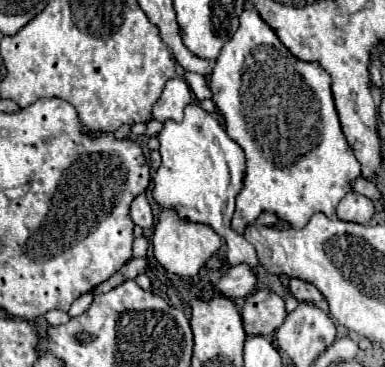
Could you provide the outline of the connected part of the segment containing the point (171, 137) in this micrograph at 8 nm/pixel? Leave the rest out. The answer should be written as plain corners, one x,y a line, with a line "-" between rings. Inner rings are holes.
199,104
185,108
183,122
165,122
159,134
161,166
153,178
153,200
163,210
177,212
179,218
199,224
209,224
227,244
227,260
231,266
247,264
257,274
255,248
231,228
235,196
241,190
245,174
243,150
233,142
225,128

